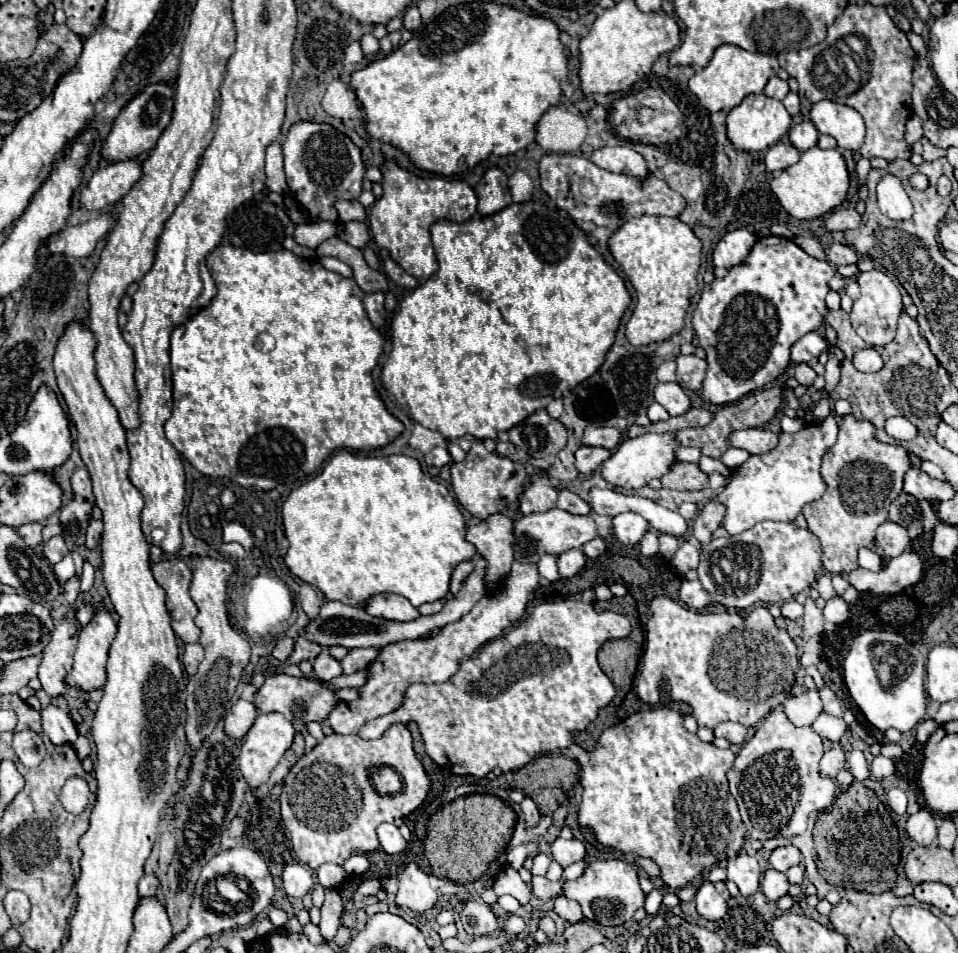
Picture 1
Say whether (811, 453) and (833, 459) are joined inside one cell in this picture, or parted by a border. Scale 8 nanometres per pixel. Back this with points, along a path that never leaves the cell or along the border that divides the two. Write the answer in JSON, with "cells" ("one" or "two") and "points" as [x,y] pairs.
{"cells":"two","points":[[801,513],[802,508],[807,503],[816,501],[825,494],[826,485],[821,477],[820,468],[823,455],[837,442],[839,419]]}

